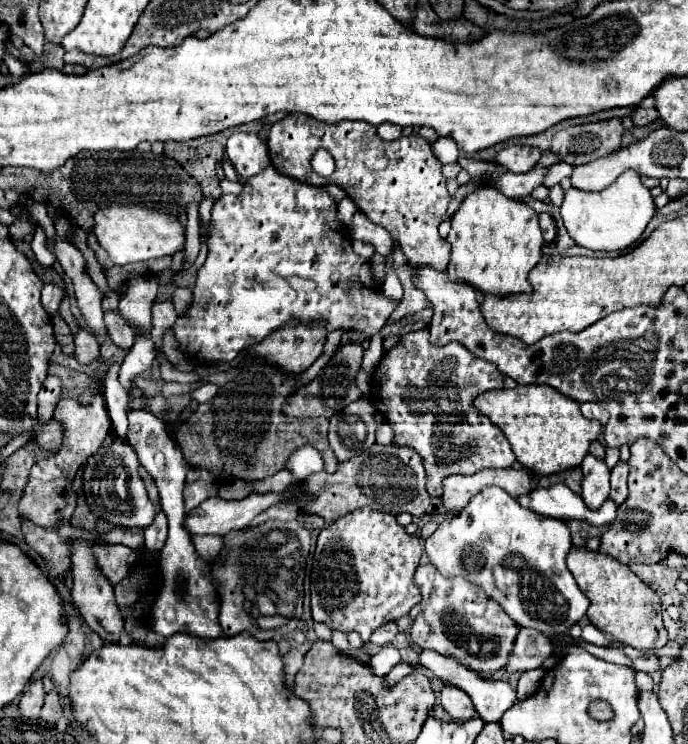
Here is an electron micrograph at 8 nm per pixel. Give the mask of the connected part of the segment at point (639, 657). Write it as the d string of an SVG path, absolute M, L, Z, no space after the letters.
M613 643L613 647L619 647L619 649L623 649L623 651L629 655L629 659L633 661L635 671L645 671L645 673L659 671L659 657L657 657L655 653L637 651L637 649L627 647L627 645L621 645L621 643Z

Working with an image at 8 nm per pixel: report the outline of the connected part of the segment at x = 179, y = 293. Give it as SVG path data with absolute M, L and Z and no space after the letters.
M179 287L179 289L175 291L175 295L173 295L173 301L175 301L175 309L177 309L179 313L183 313L183 311L189 307L189 303L191 303L191 291L185 289L185 287Z

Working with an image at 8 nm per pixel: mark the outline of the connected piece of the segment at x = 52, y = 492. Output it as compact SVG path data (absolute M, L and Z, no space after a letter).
M96 393L93 403L87 407L79 405L73 399L61 399L53 417L59 419L59 423L63 423L63 433L65 433L63 447L59 447L59 451L55 451L49 457L35 461L29 473L29 481L23 489L23 497L19 499L19 507L17 507L19 519L27 519L37 527L51 531L71 521L71 515L77 505L77 491L73 491L73 479L79 467L85 463L85 459L101 447L101 443L111 431L111 419L101 393Z

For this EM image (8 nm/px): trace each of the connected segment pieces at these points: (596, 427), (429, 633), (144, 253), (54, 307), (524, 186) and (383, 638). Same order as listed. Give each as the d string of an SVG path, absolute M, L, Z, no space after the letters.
M519 385L515 389L487 391L475 399L475 407L505 433L517 461L535 475L551 475L579 467L589 445L601 435L599 421L585 419L579 411L579 403L547 385Z
M431 563L419 565L415 583L421 589L421 613L409 629L411 641L421 649L453 657L467 669L491 675L507 665L519 627L485 591L479 591L463 577L445 577Z
M115 205L115 207L103 207L93 215L93 219L95 219L93 235L97 237L99 245L109 253L115 265L127 265L127 263L175 255L185 247L185 229L179 223L179 219L159 209Z
M51 283L51 285L45 285L43 287L43 295L41 295L41 303L43 303L43 309L47 311L49 317L55 317L57 311L59 311L59 303L61 299L65 297L65 289Z
M537 165L535 169L531 169L531 171L525 173L525 175L503 173L503 175L499 175L497 179L493 179L493 187L495 187L497 191L501 191L505 197L523 199L523 197L529 195L535 187L541 185L545 171L547 171L545 167Z
M394 621L385 623L383 627L375 629L373 635L371 635L371 643L375 643L377 647L383 647L383 645L389 645L393 641L393 637L397 635L397 624Z

